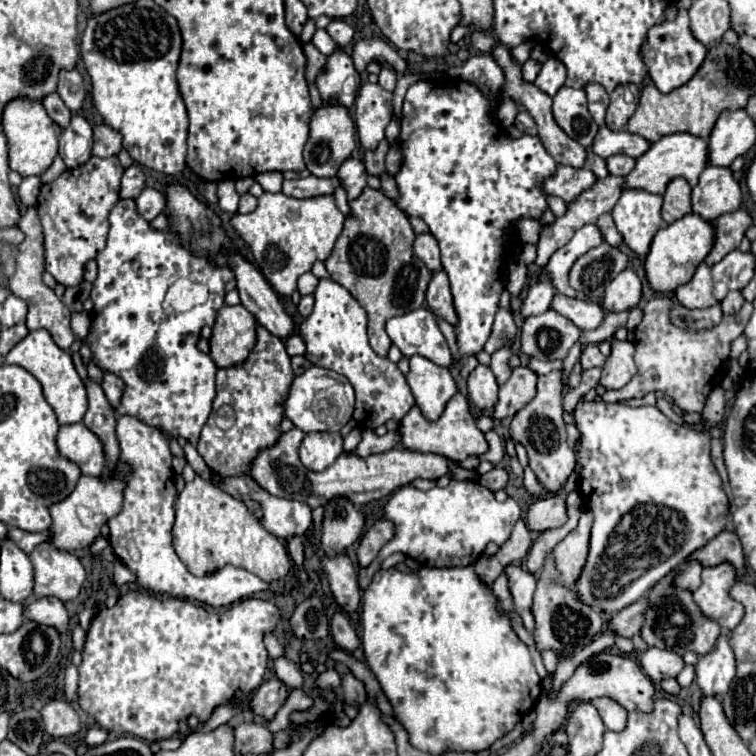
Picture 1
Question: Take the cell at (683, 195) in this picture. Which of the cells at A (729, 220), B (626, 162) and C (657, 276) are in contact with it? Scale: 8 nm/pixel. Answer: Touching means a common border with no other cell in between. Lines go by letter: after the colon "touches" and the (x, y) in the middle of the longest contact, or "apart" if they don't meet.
A: apart
B: apart
C: touches (679, 218)

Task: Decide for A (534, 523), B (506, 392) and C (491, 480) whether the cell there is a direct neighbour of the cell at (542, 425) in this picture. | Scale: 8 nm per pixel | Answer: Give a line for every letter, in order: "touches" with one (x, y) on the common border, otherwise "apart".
A: touches (564, 484)
B: touches (530, 400)
C: apart

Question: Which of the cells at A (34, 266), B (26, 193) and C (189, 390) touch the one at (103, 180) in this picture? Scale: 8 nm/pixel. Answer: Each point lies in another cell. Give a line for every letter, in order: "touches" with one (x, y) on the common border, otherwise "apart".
A: touches (42, 235)
B: touches (37, 195)
C: touches (108, 228)

